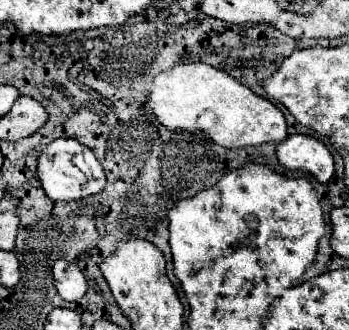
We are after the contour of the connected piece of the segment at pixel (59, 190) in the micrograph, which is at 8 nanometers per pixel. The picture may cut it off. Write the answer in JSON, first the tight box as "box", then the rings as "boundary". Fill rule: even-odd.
{"box":[37,138,105,202],"boundary":[[[59,138],[53,140],[47,148],[43,148],[37,164],[37,176],[47,196],[55,202],[73,202],[89,198],[105,188],[105,172],[101,162],[93,154],[93,150],[89,150],[73,138]]]}

